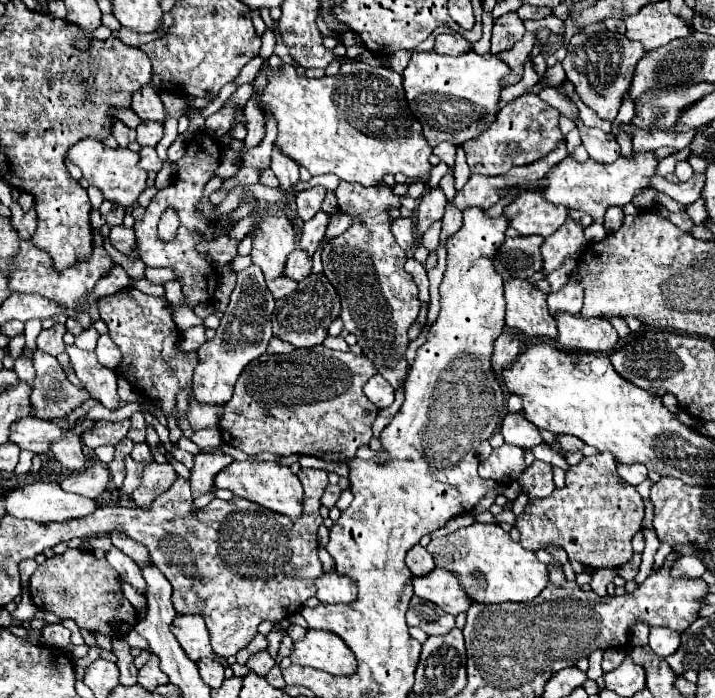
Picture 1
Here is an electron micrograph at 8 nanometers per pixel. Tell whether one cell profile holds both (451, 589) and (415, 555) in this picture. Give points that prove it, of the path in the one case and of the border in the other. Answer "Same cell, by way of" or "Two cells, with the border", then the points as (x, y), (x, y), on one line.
Two cells, with the border (414, 576), (420, 577), (424, 574), (431, 573), (431, 571), (436, 566)

